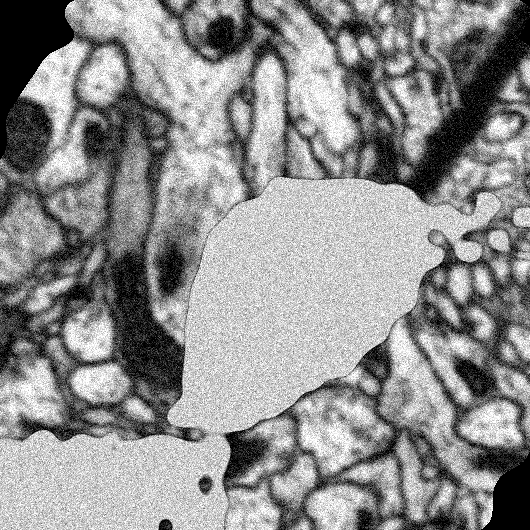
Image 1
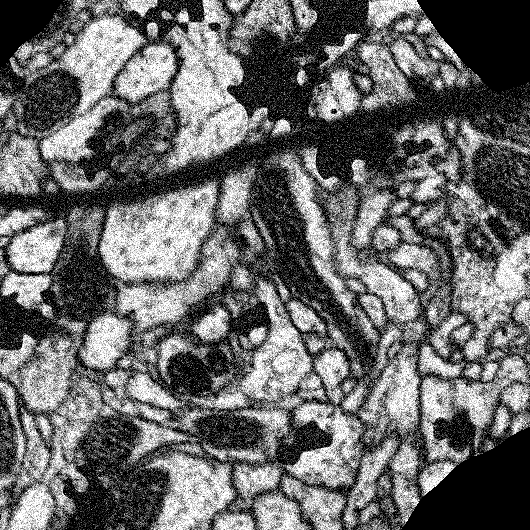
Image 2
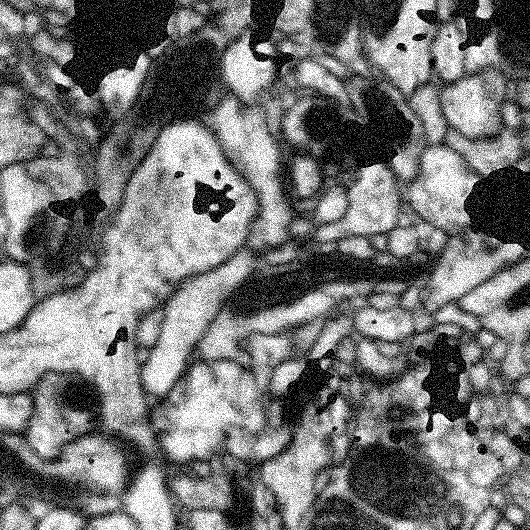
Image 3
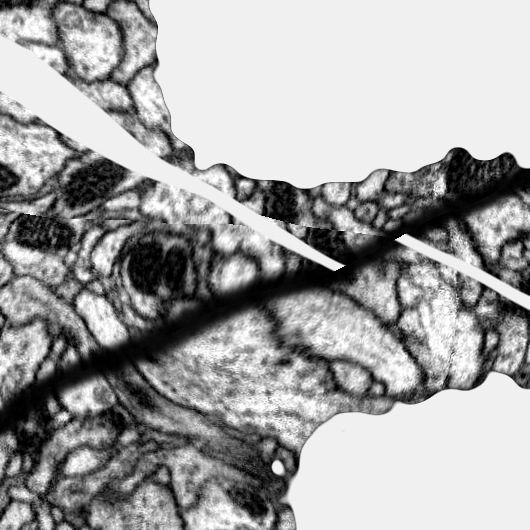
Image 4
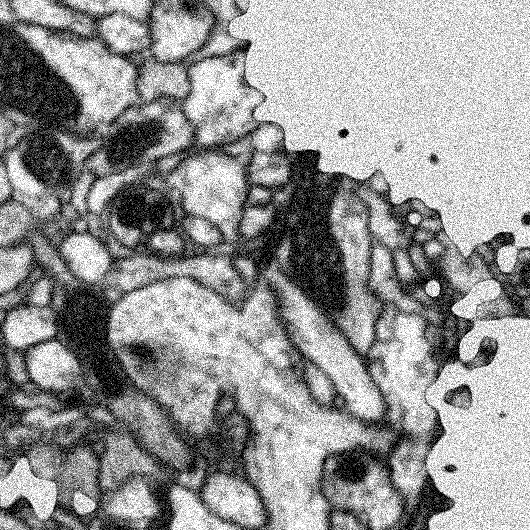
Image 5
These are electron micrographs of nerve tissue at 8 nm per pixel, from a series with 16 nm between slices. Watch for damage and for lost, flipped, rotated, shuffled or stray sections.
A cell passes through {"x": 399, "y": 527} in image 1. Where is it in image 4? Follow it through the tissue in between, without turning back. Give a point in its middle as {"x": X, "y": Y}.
{"x": 97, "y": 2}

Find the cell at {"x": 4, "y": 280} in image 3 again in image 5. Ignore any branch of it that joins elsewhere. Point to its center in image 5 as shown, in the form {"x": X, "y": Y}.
{"x": 230, "y": 498}

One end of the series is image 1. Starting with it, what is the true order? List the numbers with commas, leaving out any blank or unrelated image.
1, 5, 4, 3, 2

